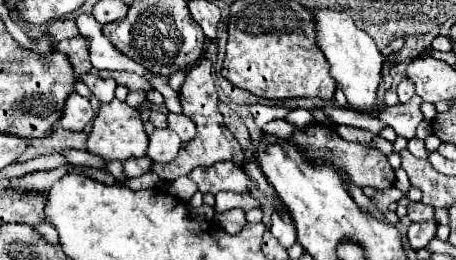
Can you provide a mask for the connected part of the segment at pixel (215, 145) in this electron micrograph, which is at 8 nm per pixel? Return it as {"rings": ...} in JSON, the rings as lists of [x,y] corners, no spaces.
{"rings":[[[203,58],[193,70],[189,70],[185,74],[185,82],[179,90],[179,96],[181,96],[181,106],[183,106],[183,114],[189,116],[195,124],[197,124],[197,136],[187,142],[187,144],[181,144],[181,150],[179,150],[179,156],[169,162],[169,164],[159,164],[159,162],[153,162],[151,164],[151,170],[161,178],[161,180],[167,180],[167,182],[173,182],[181,176],[187,176],[193,168],[197,166],[213,166],[213,162],[221,162],[221,160],[233,160],[235,164],[239,166],[245,166],[245,154],[243,154],[243,148],[239,146],[239,142],[233,138],[233,134],[221,124],[221,114],[217,110],[217,104],[219,104],[219,96],[217,96],[217,88],[215,88],[215,82],[213,82],[213,74],[211,74],[211,60],[209,58]]]}

